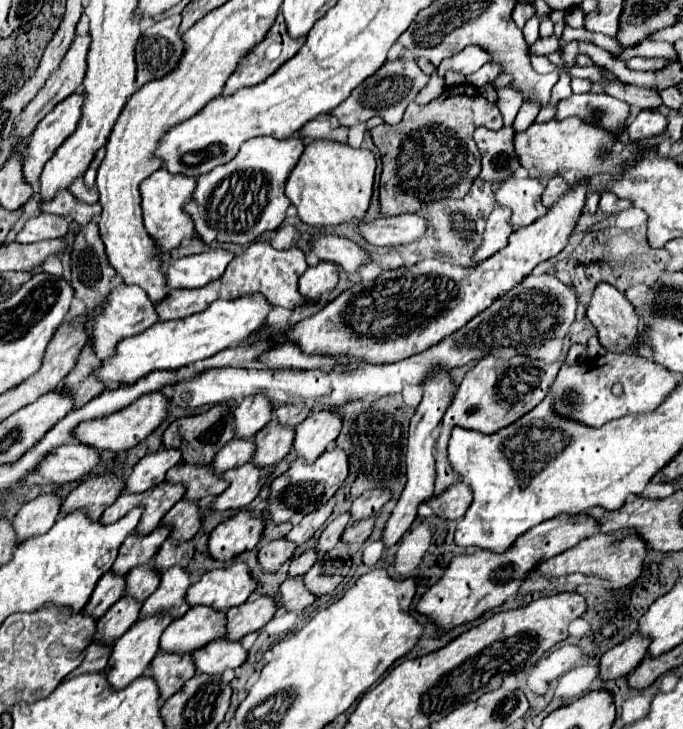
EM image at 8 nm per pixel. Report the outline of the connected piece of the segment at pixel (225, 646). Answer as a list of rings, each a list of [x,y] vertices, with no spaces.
[[[213,640],[193,652],[197,672],[223,674],[227,668],[239,668],[247,660],[247,650],[239,640]]]

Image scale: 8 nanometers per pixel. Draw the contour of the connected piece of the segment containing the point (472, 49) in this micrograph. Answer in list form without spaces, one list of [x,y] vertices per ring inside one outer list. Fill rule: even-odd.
[[[467,46],[467,48],[461,50],[459,54],[455,54],[453,58],[445,60],[445,62],[439,66],[437,74],[443,76],[443,72],[445,72],[447,68],[451,68],[451,70],[463,74],[463,76],[469,76],[469,74],[477,72],[477,70],[479,70],[483,64],[487,64],[487,62],[491,62],[491,56],[487,54],[487,50],[483,50],[481,46]]]

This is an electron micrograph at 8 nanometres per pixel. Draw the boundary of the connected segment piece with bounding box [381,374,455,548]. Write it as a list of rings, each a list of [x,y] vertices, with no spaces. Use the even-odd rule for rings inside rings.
[[[435,374],[435,378],[431,378],[431,382],[423,382],[423,400],[417,406],[413,418],[411,418],[411,428],[409,428],[409,446],[407,446],[407,486],[391,514],[391,518],[387,520],[385,528],[383,528],[383,536],[381,542],[385,548],[391,548],[393,544],[397,544],[401,540],[401,536],[411,528],[415,516],[417,516],[417,508],[421,502],[425,502],[427,498],[433,496],[433,482],[435,482],[435,456],[433,456],[433,448],[435,448],[435,438],[433,438],[433,430],[437,428],[437,424],[441,422],[447,406],[453,400],[455,394],[455,382],[451,378],[451,374]]]

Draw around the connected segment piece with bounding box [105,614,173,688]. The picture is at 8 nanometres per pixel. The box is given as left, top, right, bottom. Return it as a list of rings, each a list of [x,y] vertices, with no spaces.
[[[153,614],[151,618],[139,618],[113,646],[113,654],[109,658],[109,664],[105,668],[105,674],[109,678],[109,684],[113,688],[125,688],[135,678],[143,674],[143,670],[149,666],[153,656],[159,652],[159,638],[163,630],[173,622],[173,618],[167,618],[167,614]]]

